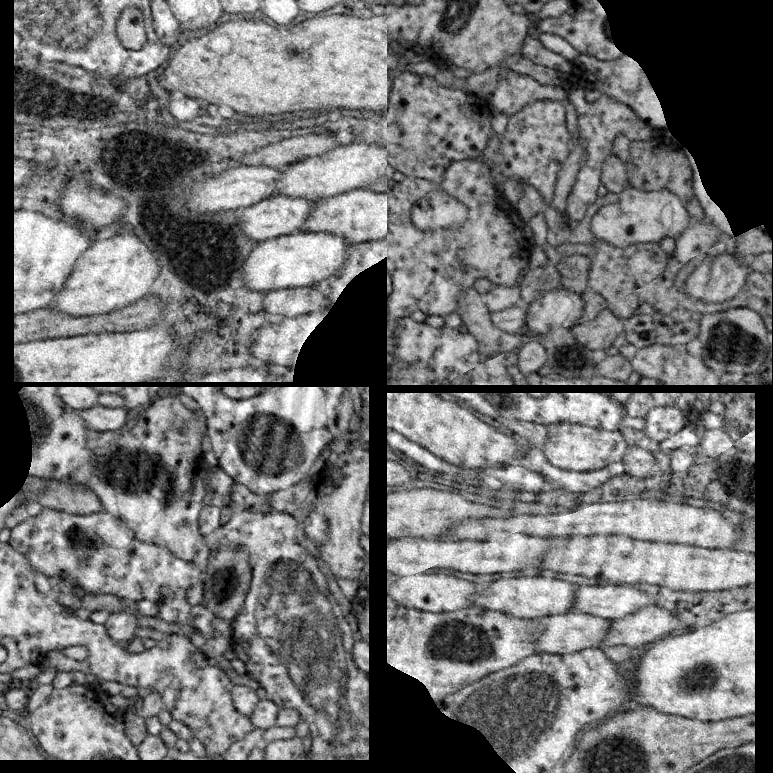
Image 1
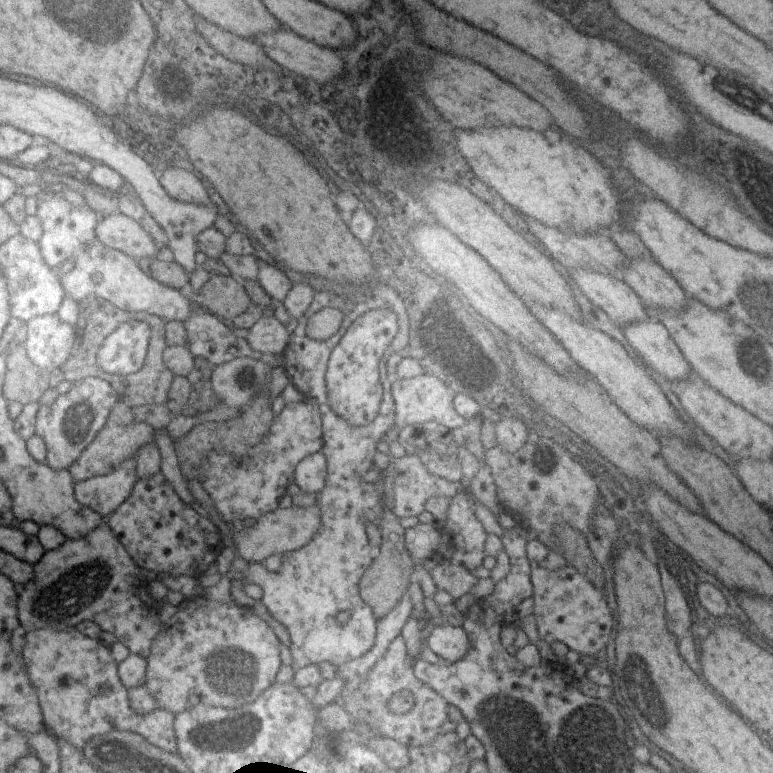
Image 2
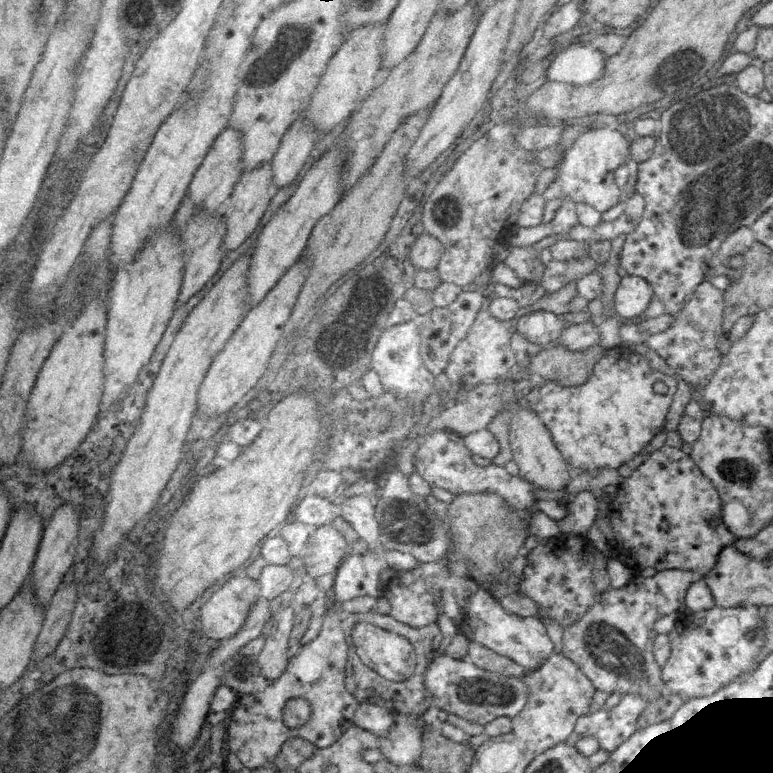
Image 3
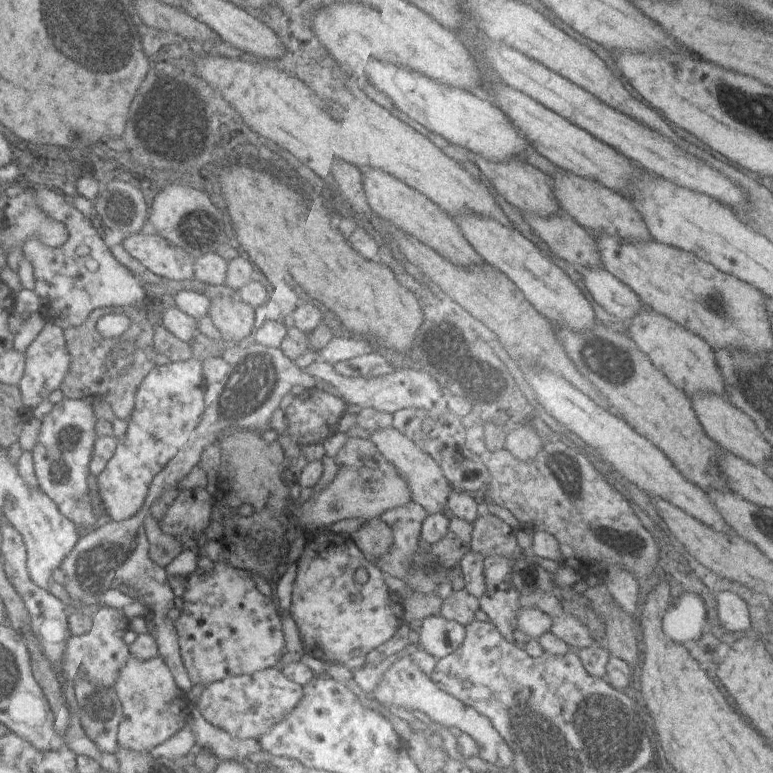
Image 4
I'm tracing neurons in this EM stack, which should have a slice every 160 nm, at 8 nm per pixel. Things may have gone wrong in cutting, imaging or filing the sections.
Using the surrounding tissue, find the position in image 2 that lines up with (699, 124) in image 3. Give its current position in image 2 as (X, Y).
(601, 734)

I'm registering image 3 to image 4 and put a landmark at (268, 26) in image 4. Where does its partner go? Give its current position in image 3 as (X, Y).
(34, 553)

